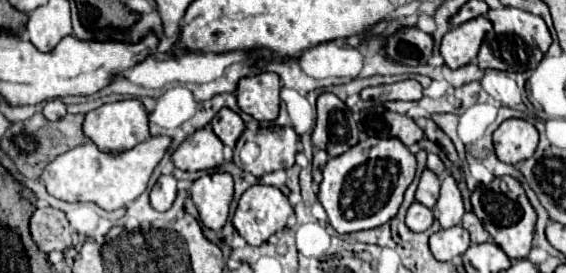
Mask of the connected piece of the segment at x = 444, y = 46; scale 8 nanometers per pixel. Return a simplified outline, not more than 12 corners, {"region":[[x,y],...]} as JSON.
{"region":[[475,17],[441,39],[449,69],[471,63],[491,23]]}

